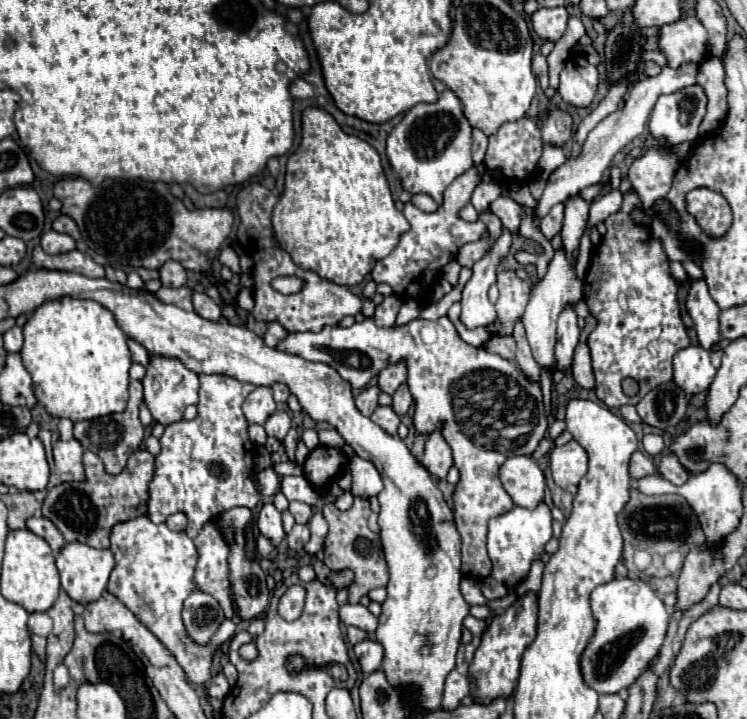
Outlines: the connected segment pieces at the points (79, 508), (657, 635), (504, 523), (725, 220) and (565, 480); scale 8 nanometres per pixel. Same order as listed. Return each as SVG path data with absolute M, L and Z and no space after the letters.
M139 449L129 457L127 467L119 475L109 475L103 469L101 459L95 453L85 451L83 467L83 481L61 483L47 493L41 505L41 515L59 529L67 543L79 541L95 549L107 549L113 525L131 521L141 513L147 515L147 485L151 483L151 477L155 473L155 457L147 453L147 449Z
M613 579L605 585L599 585L591 593L591 609L597 619L597 631L591 639L591 643L585 649L581 669L585 675L585 681L589 687L593 687L597 693L617 693L623 687L629 687L649 665L649 661L659 653L669 625L669 613L657 595L653 587L641 579Z
M541 503L535 509L513 507L511 511L489 521L487 533L487 551L493 563L491 575L481 581L481 591L487 599L503 599L515 585L527 579L533 561L541 559L545 553L545 545L551 539L551 509Z
M691 189L691 193L687 193L687 211L709 237L723 237L731 227L731 207L727 199L713 189Z
M569 441L561 447L555 447L551 453L551 471L559 487L577 485L587 473L587 453L577 441Z

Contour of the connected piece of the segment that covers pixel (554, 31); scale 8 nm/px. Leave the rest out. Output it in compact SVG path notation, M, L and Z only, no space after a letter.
M553 7L553 9L537 9L531 17L535 33L545 41L557 41L567 29L569 13L565 7Z

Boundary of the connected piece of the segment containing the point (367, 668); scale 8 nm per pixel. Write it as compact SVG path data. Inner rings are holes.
M367 639L367 641L361 641L353 647L355 651L355 657L361 665L361 671L363 673L373 673L381 667L381 661L383 661L383 647L379 645L379 641L375 639Z

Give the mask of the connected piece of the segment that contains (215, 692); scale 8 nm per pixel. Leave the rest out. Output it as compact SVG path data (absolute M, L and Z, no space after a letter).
M217 673L217 675L211 679L211 683L209 683L209 687L207 687L207 693L209 693L211 697L217 697L217 699L225 699L225 697L227 697L227 693L229 693L229 683L227 683L227 679L225 679L223 673Z

